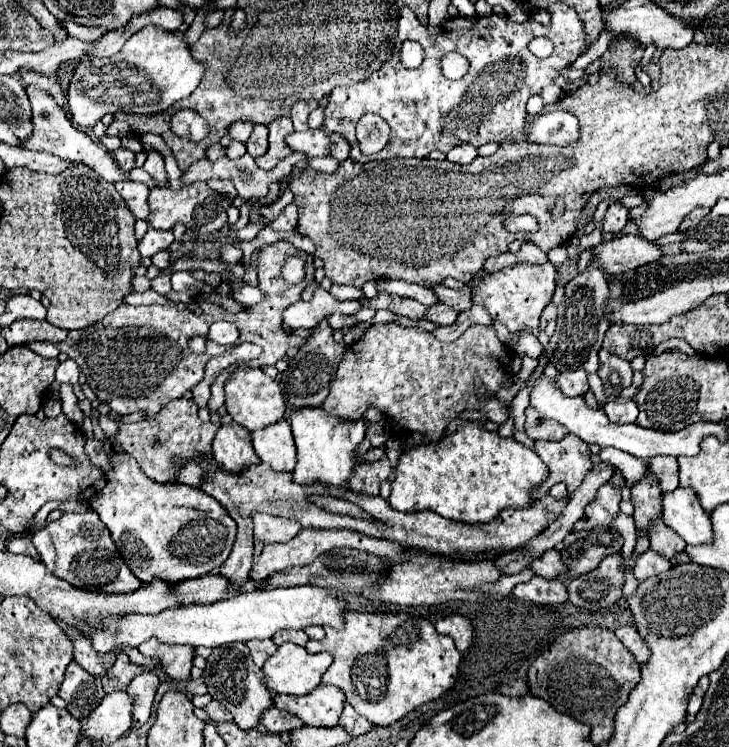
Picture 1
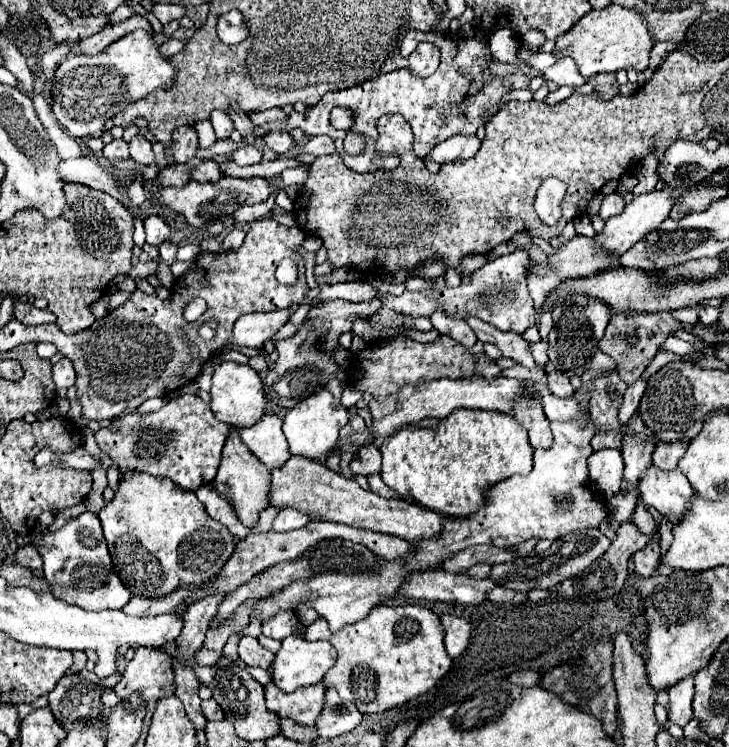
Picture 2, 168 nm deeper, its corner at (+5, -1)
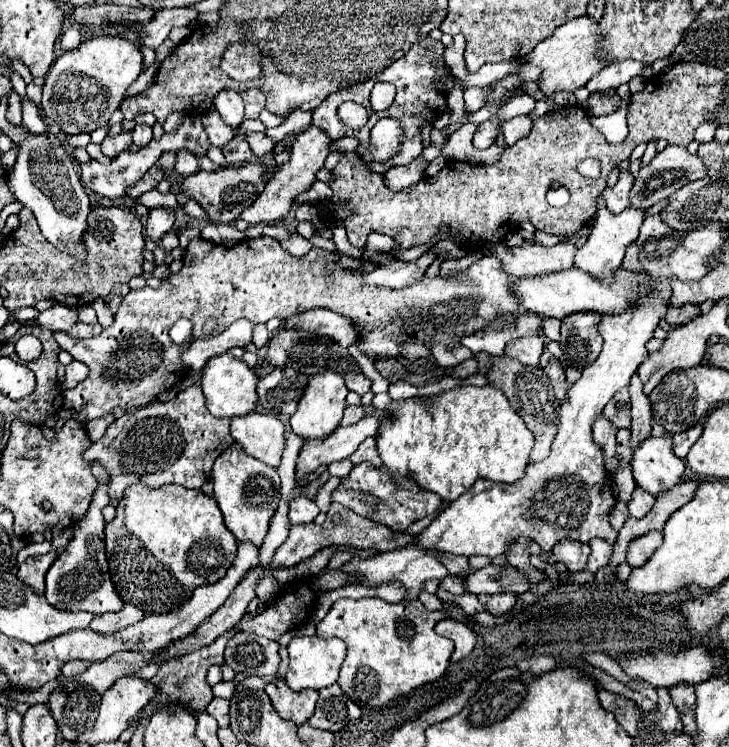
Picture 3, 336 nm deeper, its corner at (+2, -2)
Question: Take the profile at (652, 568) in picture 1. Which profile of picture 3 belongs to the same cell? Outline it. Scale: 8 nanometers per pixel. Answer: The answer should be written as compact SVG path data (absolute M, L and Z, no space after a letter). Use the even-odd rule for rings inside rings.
M649 532L647 536L633 540L629 548L629 556L627 556L627 562L631 564L631 568L643 566L653 556L653 552L659 548L659 544L663 544L663 536L659 532Z

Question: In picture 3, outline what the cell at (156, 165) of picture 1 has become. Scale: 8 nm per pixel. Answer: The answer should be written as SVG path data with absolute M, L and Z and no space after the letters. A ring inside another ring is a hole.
M137 124L137 126L133 128L133 144L135 144L137 148L145 148L145 146L151 142L151 138L153 138L151 126L147 126L147 124Z

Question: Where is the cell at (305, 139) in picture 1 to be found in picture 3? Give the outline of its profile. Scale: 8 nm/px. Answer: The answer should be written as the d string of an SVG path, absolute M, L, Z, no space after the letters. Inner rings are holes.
M247 134L247 142L251 144L251 150L255 152L257 158L265 158L265 156L271 156L273 150L275 150L275 142L265 136L265 134Z

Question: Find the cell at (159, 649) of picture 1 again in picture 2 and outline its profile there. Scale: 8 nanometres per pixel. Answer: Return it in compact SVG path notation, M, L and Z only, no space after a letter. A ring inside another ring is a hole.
M138 647L114 691L124 703L128 703L130 695L138 691L140 699L146 703L174 695L174 687L170 657L158 649Z

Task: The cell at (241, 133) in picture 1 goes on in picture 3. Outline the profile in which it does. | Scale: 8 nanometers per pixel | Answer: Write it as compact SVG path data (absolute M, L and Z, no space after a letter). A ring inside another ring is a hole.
M209 108L209 110L201 116L201 122L203 122L205 132L207 132L207 136L209 136L209 140L211 140L213 146L225 146L225 144L231 142L231 138L235 136L233 128L227 126L227 124L221 120L221 116L219 116L219 112L215 112L215 108Z

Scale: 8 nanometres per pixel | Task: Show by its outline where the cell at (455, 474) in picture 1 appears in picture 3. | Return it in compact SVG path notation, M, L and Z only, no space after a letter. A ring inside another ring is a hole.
M461 386L449 392L443 392L443 400L431 408L431 412L423 412L415 398L395 402L395 416L391 420L383 420L381 436L377 438L379 456L383 466L391 474L393 484L403 484L403 480L415 482L425 492L435 492L445 502L455 502L461 494L465 494L477 478L493 480L493 482L517 482L525 476L525 468L529 464L529 454L533 450L535 436L525 426L523 418L511 408L509 400L499 392L499 388L483 386Z

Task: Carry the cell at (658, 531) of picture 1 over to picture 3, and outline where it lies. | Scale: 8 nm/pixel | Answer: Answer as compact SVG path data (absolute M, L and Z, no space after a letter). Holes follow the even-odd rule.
M637 488L629 502L629 514L633 518L643 518L653 508L653 504L655 504L655 498L649 492L643 492L641 488Z

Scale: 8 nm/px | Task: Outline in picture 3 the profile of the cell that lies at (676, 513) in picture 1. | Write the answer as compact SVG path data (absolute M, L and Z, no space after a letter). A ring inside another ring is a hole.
M651 436L633 452L631 468L637 486L657 496L683 482L685 462L671 452L671 436Z

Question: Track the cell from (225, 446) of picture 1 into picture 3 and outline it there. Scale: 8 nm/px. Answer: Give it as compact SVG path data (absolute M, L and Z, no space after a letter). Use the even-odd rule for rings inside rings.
M233 444L215 460L211 480L215 486L213 498L223 512L225 526L239 542L255 540L255 544L261 544L281 498L277 470L249 456L239 444Z

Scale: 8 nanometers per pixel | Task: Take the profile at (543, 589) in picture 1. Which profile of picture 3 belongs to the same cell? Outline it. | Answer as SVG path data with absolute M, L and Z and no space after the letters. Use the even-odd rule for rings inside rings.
M483 594L479 598L485 604L487 612L497 614L497 616L509 612L517 602L517 596L511 596L511 594Z

